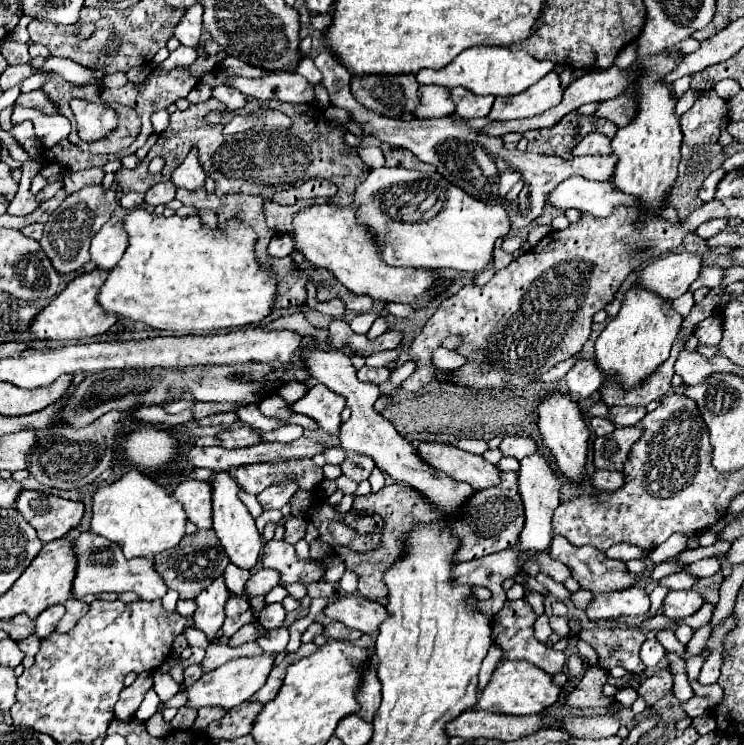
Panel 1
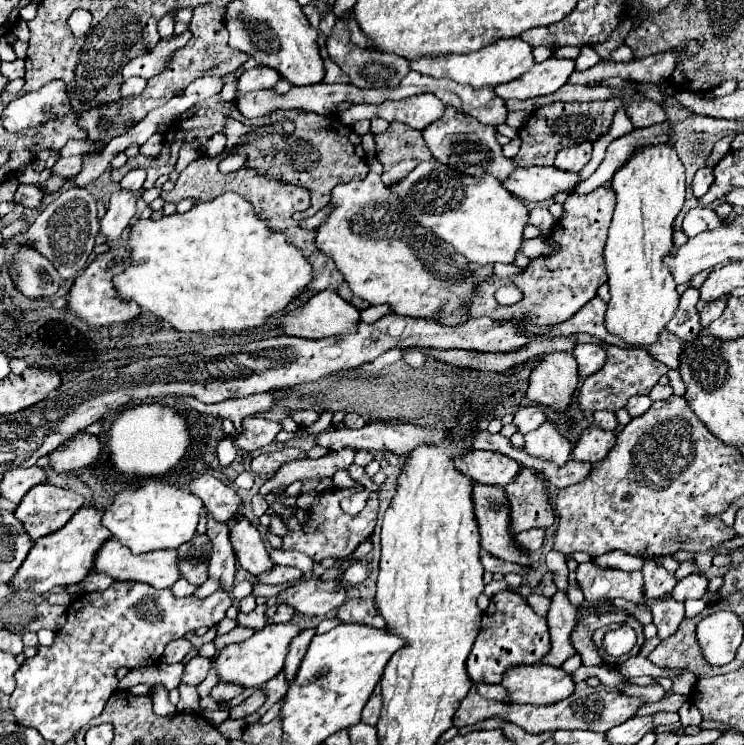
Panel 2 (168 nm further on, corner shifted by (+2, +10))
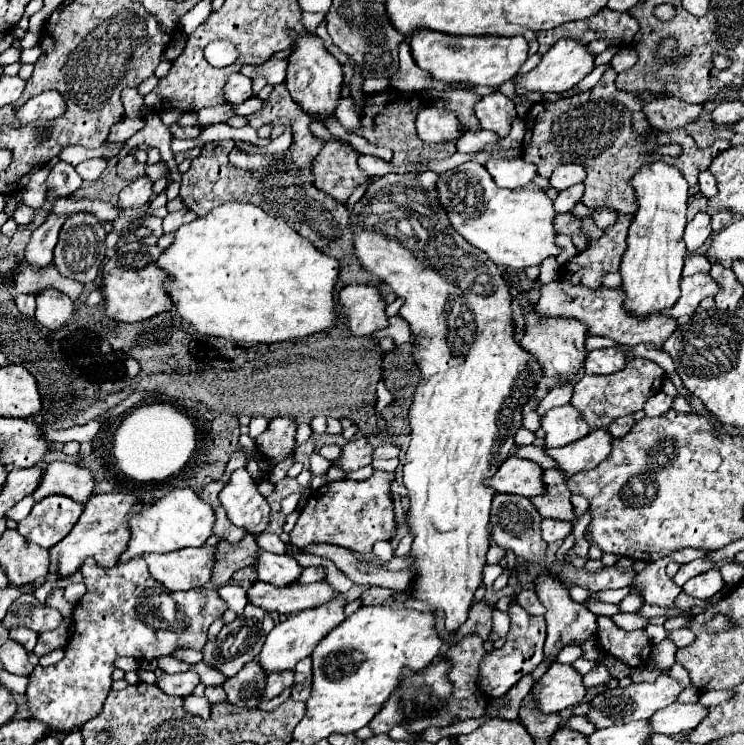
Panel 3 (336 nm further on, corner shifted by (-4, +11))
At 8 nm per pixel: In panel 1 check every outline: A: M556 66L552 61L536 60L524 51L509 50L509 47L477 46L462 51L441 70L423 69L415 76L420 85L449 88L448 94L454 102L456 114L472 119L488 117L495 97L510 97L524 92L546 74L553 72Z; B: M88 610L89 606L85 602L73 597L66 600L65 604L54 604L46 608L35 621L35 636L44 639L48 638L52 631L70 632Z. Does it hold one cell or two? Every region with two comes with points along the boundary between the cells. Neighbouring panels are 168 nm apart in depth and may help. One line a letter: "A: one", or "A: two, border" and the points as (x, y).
A: two, border (449, 89), (454, 86), (460, 86), (474, 94), (491, 95), (494, 97)
B: two, border (65, 604), (64, 612), (54, 624), (53, 630)

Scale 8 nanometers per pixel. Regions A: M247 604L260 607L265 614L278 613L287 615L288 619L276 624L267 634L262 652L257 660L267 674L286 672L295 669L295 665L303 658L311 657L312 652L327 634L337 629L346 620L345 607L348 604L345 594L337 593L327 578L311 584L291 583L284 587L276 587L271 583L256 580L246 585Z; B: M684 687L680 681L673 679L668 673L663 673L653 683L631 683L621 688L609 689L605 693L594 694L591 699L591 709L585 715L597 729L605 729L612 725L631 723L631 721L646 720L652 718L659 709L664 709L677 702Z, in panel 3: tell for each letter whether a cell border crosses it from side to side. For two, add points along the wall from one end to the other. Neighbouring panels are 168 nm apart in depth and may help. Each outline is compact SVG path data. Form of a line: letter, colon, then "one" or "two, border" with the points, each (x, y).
A: two, border (337, 595), (330, 597), (320, 604), (293, 612), (288, 616)
B: one

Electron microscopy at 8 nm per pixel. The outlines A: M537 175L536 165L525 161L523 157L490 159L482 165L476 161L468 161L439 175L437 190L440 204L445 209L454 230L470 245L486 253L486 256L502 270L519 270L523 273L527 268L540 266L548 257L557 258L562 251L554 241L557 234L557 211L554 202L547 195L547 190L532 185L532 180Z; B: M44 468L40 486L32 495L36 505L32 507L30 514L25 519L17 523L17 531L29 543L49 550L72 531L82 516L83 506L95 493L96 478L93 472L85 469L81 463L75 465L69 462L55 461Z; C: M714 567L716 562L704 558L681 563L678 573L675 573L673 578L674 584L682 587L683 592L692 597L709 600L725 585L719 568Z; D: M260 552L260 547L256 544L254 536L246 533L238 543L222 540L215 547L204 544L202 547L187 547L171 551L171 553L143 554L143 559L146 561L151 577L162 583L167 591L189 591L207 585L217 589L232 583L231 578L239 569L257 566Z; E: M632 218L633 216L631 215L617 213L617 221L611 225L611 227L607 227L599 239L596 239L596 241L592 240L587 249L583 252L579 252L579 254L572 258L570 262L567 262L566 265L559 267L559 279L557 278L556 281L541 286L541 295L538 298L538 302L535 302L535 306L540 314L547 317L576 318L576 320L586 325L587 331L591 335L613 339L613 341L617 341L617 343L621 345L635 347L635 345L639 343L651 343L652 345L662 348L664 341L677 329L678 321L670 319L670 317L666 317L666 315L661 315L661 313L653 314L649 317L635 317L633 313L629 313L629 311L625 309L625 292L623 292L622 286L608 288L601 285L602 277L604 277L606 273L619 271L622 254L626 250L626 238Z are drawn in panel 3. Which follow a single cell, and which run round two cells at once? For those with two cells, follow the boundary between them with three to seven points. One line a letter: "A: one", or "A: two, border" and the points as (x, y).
A: two, border (483, 164), (491, 178), (501, 187), (515, 189), (531, 185)
B: two, border (36, 502), (50, 494), (61, 494), (69, 496), (83, 505)
C: two, border (713, 569), (692, 576), (682, 587)
D: two, border (215, 546), (215, 562), (208, 581), (209, 584)
E: two, border (558, 279), (566, 280), (569, 283), (582, 284), (590, 288), (601, 286)

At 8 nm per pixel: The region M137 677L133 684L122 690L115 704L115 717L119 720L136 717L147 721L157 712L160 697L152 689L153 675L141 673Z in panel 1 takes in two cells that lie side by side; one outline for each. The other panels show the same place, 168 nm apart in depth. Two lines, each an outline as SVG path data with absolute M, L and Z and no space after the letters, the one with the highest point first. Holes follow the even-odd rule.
M141 673L137 677L133 684L122 690L115 704L115 717L119 718L119 720L127 720L135 717L135 712L140 707L144 695L146 695L148 689L152 689L152 674Z
M148 689L148 692L146 692L144 699L140 703L140 707L135 712L135 717L138 720L147 721L153 714L156 714L159 704L160 697L158 694L154 692L154 689Z

